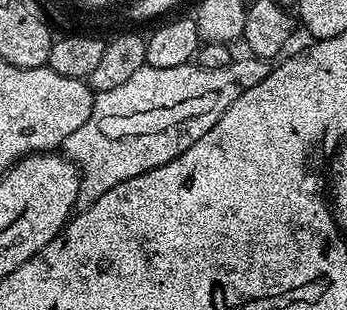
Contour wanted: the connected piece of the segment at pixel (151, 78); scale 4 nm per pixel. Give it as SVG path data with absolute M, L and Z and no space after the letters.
M245 55L242 61L241 58L234 59L227 67L214 69L205 69L196 63L179 67L151 67L144 64L127 83L96 94L91 107L91 119L87 119L87 123L83 123L79 131L67 135L63 146L64 156L81 171L80 204L89 205L99 199L99 195L111 191L111 187L127 179L135 179L135 175L163 167L171 163L171 159L183 155L183 151L187 151L191 143L203 139L203 135L207 135L207 131L215 127L223 111L227 111L227 107L231 107L231 103L235 103L235 99L239 99L243 91L251 91L255 83L263 83L270 68L270 62L252 55Z

